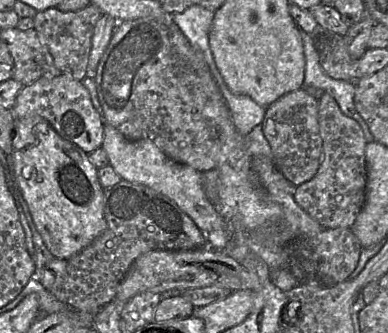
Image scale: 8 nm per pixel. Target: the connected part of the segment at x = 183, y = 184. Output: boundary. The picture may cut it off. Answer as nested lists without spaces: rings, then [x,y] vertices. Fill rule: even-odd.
[[[107,123],[104,124],[102,147],[107,153],[109,164],[122,180],[144,185],[168,197],[194,221],[204,234],[226,230],[226,222],[206,197],[199,171],[168,158],[153,141],[129,140]]]

